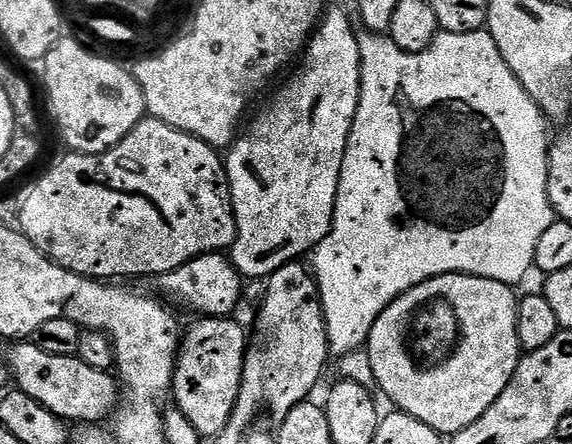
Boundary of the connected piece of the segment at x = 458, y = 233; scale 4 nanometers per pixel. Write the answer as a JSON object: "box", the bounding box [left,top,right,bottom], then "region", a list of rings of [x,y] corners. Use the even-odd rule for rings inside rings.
{"box":[311,28,555,359],"region":[[[488,28],[467,31],[466,33],[438,33],[437,38],[427,47],[427,51],[404,53],[395,47],[388,36],[379,33],[362,32],[358,36],[361,56],[361,94],[359,111],[351,127],[347,151],[343,155],[343,171],[339,175],[339,191],[335,199],[335,215],[331,231],[314,247],[311,254],[311,273],[316,278],[317,296],[322,305],[322,315],[326,319],[329,336],[329,352],[340,359],[362,348],[375,327],[375,319],[399,295],[411,291],[427,279],[435,279],[448,273],[466,273],[472,277],[486,277],[510,287],[517,284],[534,268],[533,256],[543,231],[551,227],[555,219],[553,204],[549,201],[549,147],[550,134],[545,134],[547,118],[541,109],[527,95],[527,91],[515,79],[511,67],[499,55],[495,39]]]}

